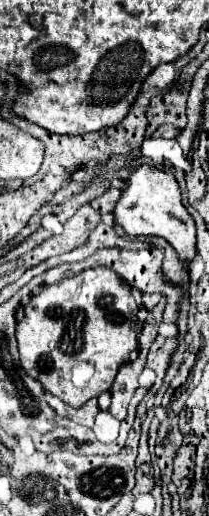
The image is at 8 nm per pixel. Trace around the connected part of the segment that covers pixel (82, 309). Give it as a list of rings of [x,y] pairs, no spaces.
[[[108,267],[86,269],[76,277],[48,285],[30,299],[24,307],[22,321],[16,325],[20,365],[32,379],[40,381],[46,391],[60,397],[70,407],[80,407],[112,387],[118,367],[126,363],[130,351],[138,347],[134,331],[136,313],[138,305],[130,295],[130,287]]]

